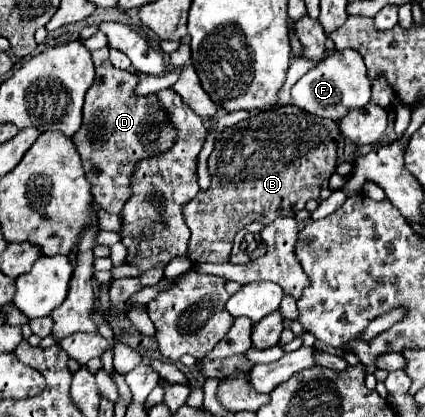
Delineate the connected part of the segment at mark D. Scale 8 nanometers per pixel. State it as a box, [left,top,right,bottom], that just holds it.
[72,45,174,213]

